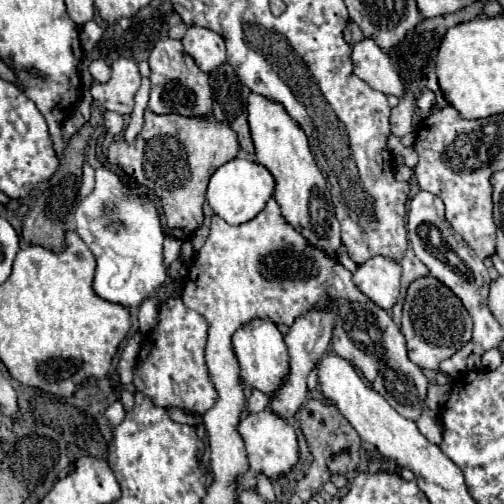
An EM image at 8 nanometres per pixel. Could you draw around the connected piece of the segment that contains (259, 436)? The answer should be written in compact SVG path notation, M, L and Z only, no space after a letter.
M264 410L258 414L248 414L246 418L240 420L238 424L238 432L242 434L244 442L246 442L246 452L248 452L248 460L250 460L250 470L240 478L238 486L240 490L244 488L256 488L256 474L262 472L268 478L278 478L280 474L286 474L298 460L298 440L296 440L296 432L294 428L278 418L274 412Z

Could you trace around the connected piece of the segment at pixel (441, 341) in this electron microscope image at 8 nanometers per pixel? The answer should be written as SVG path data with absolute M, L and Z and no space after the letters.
M432 276L414 280L408 288L402 316L402 332L408 342L408 358L422 370L438 370L440 362L458 352L472 338L472 318L462 302Z

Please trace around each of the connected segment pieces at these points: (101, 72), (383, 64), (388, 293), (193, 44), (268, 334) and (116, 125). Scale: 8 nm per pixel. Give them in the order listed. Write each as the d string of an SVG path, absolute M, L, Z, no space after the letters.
M94 60L94 62L90 64L90 74L92 74L94 80L106 82L106 80L110 78L110 68L108 68L108 64L106 64L104 60Z
M364 38L352 46L354 74L364 80L372 90L378 90L386 96L400 96L404 84L398 72L392 68L390 58L374 44L374 40Z
M376 256L368 260L368 264L356 268L354 284L374 304L390 312L400 296L400 276L402 276L400 264L392 264L392 260Z
M190 26L182 38L186 54L190 54L202 72L210 72L226 62L224 38L208 28Z
M266 318L250 320L248 324L244 324L234 332L232 346L240 362L240 378L246 386L262 390L270 396L284 382L284 376L288 372L288 352L286 352L284 338L272 320Z
M106 110L106 112L104 112L104 126L106 126L108 134L116 136L116 134L122 132L122 128L124 128L124 120L122 120L122 116L120 116L118 112L110 112L110 110Z

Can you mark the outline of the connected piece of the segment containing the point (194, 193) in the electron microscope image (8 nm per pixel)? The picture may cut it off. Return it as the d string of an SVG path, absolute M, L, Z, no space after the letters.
M146 110L142 132L132 142L114 140L108 148L108 160L112 164L118 164L126 174L134 176L136 182L154 190L154 194L162 202L166 226L172 230L168 234L178 240L188 240L204 220L202 206L206 202L206 188L208 188L210 176L216 172L216 168L230 162L232 158L236 158L238 150L240 150L240 142L238 142L236 132L232 128L228 128L226 124L214 120L212 116L188 118L188 116L180 116L180 114L154 114L154 112Z

